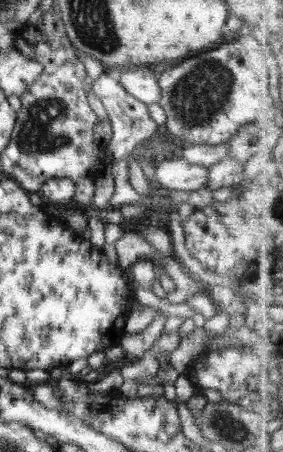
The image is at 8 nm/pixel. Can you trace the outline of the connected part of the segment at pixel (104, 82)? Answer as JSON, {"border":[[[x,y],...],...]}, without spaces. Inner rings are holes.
{"border":[[[104,71],[90,85],[84,84],[85,90],[88,92],[90,87],[90,91],[101,101],[106,112],[109,114],[108,117],[111,120],[113,136],[107,148],[108,155],[110,156],[109,159],[113,159],[113,162],[120,159],[125,160],[129,155],[135,154],[141,143],[154,136],[159,128],[157,123],[150,117],[147,105],[135,99],[130,93],[127,93],[119,83],[118,77],[119,74],[116,72]]]}

